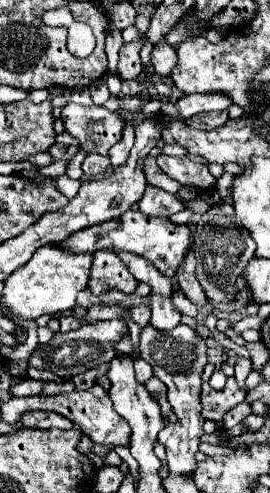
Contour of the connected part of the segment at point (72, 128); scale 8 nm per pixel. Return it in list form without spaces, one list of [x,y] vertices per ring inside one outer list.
[[[62,106],[62,116],[66,132],[80,142],[80,150],[108,154],[108,150],[122,138],[124,120],[116,112],[108,112],[100,106]]]

